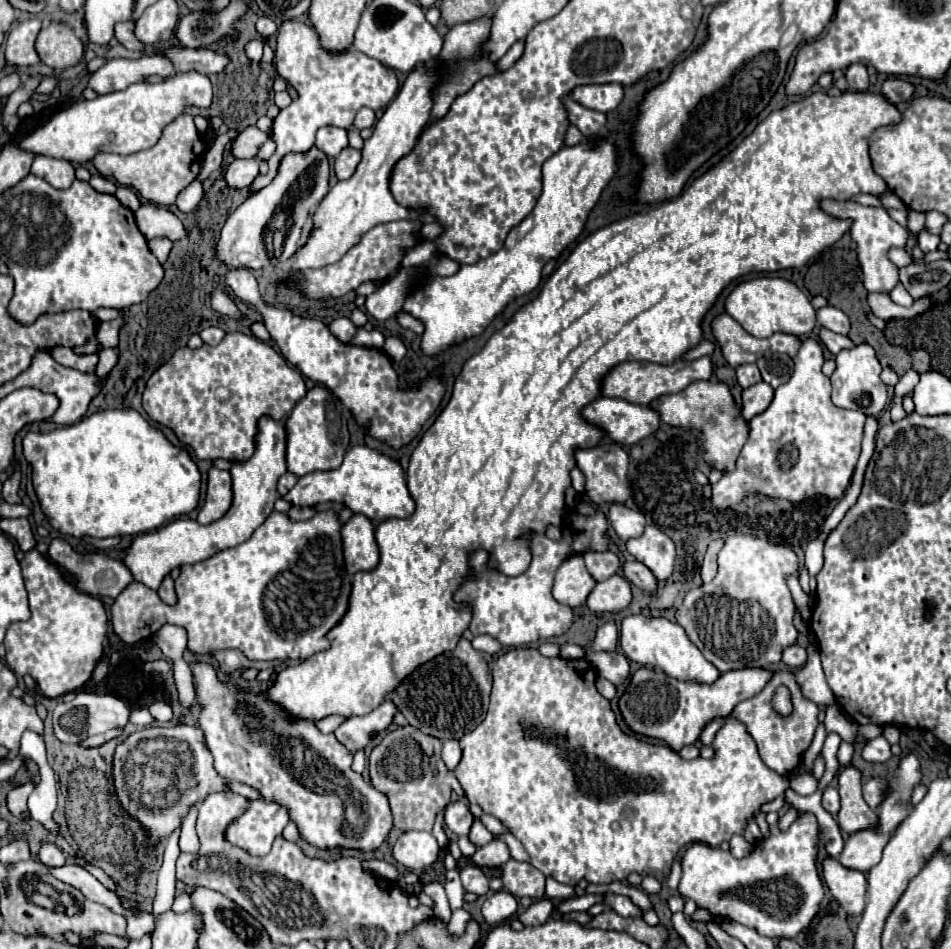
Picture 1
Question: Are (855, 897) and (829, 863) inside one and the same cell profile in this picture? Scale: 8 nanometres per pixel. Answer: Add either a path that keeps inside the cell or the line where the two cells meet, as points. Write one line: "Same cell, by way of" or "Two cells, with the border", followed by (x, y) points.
Same cell, by way of (843, 882)

